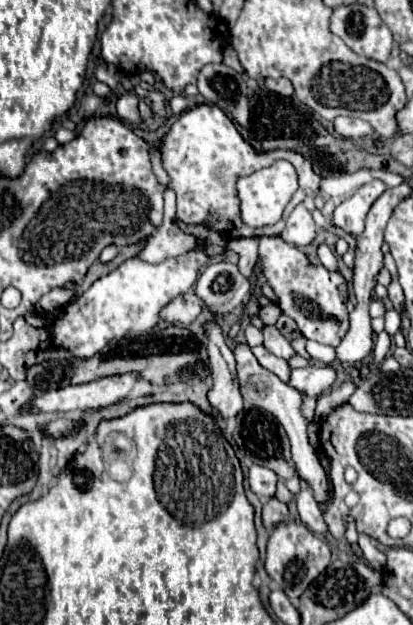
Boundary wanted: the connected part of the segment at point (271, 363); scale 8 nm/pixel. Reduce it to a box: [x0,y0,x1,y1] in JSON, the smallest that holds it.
[251,345,289,383]

